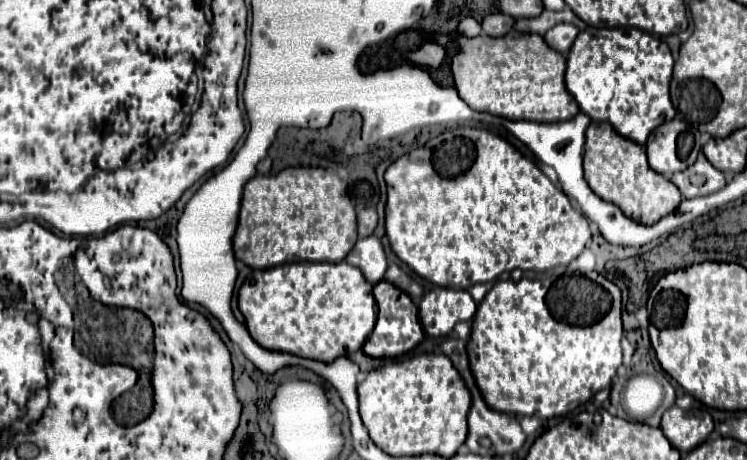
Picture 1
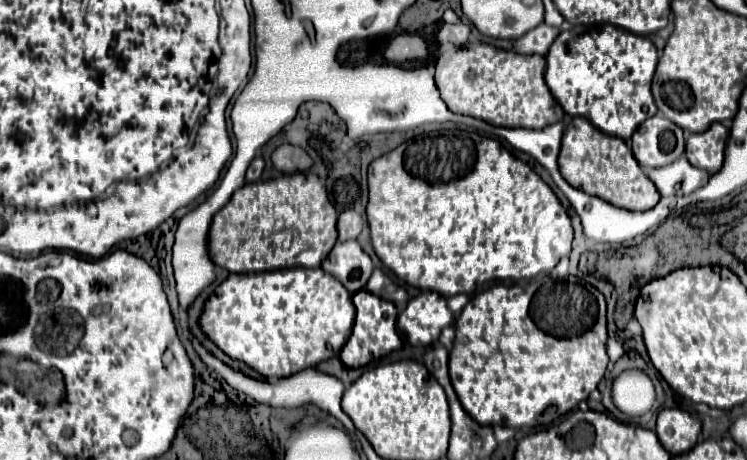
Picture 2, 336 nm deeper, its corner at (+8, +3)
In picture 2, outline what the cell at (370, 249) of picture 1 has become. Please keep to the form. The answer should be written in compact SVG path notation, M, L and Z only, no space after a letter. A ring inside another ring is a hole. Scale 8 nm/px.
M347 240L335 244L321 268L339 278L339 282L343 282L349 292L357 292L365 288L373 272L373 262L357 240Z

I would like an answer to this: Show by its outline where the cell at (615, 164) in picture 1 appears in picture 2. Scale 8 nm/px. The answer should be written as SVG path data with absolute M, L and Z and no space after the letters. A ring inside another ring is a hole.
M571 118L565 128L561 154L559 154L559 168L563 178L583 192L591 196L599 196L605 202L611 202L617 208L627 208L635 212L643 212L653 208L659 202L659 192L655 184L643 174L641 166L635 162L635 156L625 140L603 134L587 118Z

